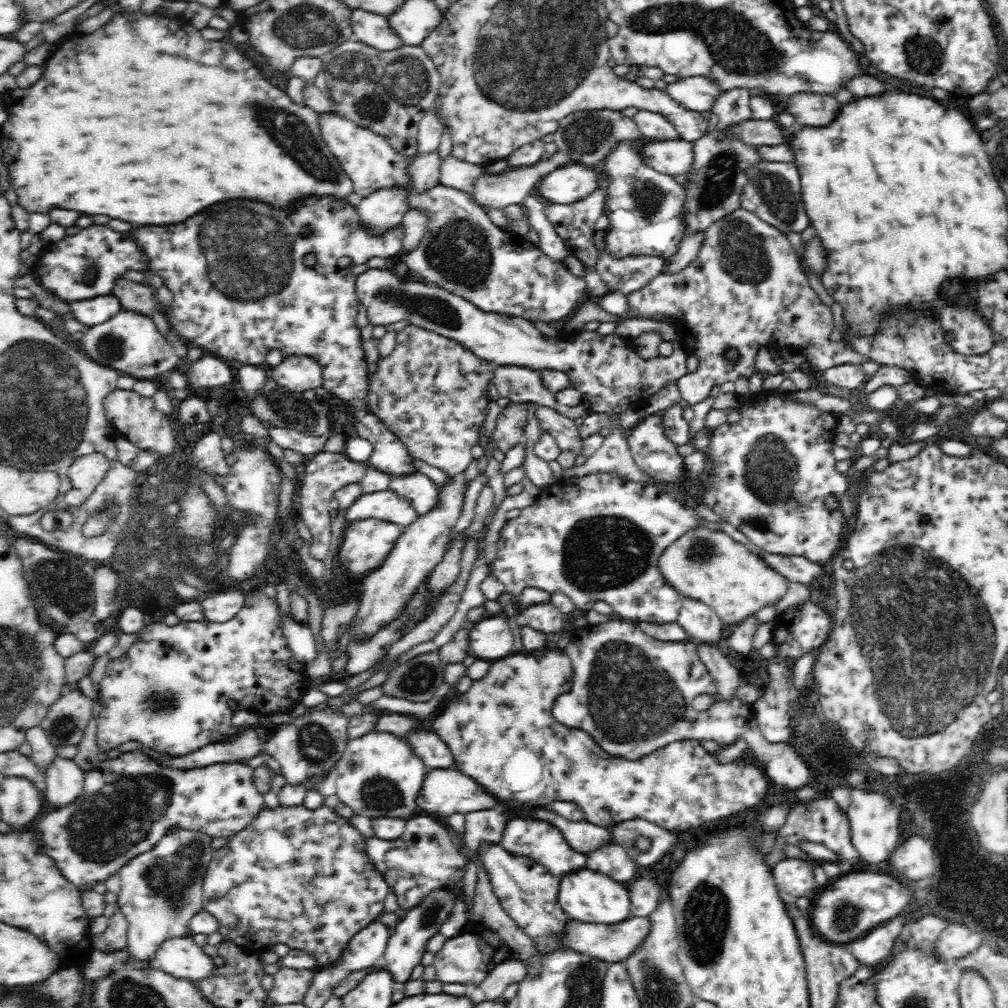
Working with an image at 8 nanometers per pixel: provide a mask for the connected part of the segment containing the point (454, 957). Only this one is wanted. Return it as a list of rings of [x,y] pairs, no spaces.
[[[484,926],[484,930],[480,932],[460,933],[446,939],[444,946],[434,954],[434,961],[431,965],[436,970],[435,979],[441,983],[465,984],[470,988],[488,980],[490,971],[504,961],[510,960],[511,956],[511,948],[505,943],[503,937],[499,936],[499,932]]]

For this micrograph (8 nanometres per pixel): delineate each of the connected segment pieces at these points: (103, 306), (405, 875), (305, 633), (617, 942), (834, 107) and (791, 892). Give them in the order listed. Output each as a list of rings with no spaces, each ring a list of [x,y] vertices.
[[[112,294],[74,300],[68,304],[75,320],[89,327],[102,324],[123,310],[118,298]]]
[[[420,815],[420,818],[406,820],[405,830],[397,840],[380,840],[374,836],[365,842],[366,854],[382,872],[402,912],[414,908],[434,888],[460,889],[465,874],[466,857],[451,840],[444,822],[432,818],[436,817]]]
[[[284,620],[282,629],[284,629],[288,645],[296,660],[307,664],[317,658],[316,640],[306,624]]]
[[[634,916],[616,924],[594,924],[572,921],[567,928],[565,944],[577,951],[607,963],[620,963],[629,958],[650,934],[652,921],[649,916]]]
[[[794,94],[788,98],[787,113],[791,113],[796,120],[796,126],[828,126],[833,123],[842,112],[844,104],[840,104],[832,96],[822,94]]]
[[[782,859],[772,868],[773,880],[777,888],[791,898],[809,895],[817,887],[814,880],[814,867],[815,863],[813,862],[800,859]]]

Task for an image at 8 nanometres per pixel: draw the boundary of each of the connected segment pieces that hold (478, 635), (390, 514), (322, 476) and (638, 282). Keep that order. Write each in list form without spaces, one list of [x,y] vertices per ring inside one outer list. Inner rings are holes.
[[[485,615],[469,632],[469,650],[476,658],[493,661],[513,654],[514,632],[504,615]]]
[[[390,489],[375,493],[362,493],[344,509],[346,524],[366,518],[378,518],[400,524],[403,528],[417,519],[416,511],[408,500],[402,499]]]
[[[323,452],[322,454],[310,456],[301,467],[300,483],[296,493],[300,509],[298,513],[304,519],[306,526],[310,529],[312,540],[309,553],[313,559],[325,561],[328,557],[328,548],[332,544],[332,525],[330,520],[330,502],[334,498],[334,492],[339,488],[346,487],[350,483],[359,483],[367,471],[368,462],[358,462],[348,457],[343,452]]]
[[[597,230],[593,236],[599,248],[599,259],[595,270],[608,286],[610,293],[619,292],[628,296],[640,290],[650,280],[662,273],[662,259],[656,256],[627,256],[614,259],[604,251],[604,234],[606,230]]]

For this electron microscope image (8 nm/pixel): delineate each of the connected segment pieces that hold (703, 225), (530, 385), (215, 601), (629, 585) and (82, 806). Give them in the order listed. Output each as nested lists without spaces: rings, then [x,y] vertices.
[[[734,90],[720,94],[711,112],[718,116],[718,126],[712,134],[705,134],[694,143],[694,166],[685,174],[687,234],[706,230],[716,220],[731,214],[741,207],[741,194],[749,181],[747,170],[763,160],[760,147],[746,144],[733,130],[740,124],[754,119],[750,109],[751,93],[748,90]]]
[[[498,365],[493,376],[493,382],[499,396],[509,398],[514,403],[543,404],[556,409],[573,420],[591,412],[585,404],[580,404],[578,407],[567,407],[558,403],[554,399],[553,393],[544,387],[540,373],[530,366]]]
[[[228,588],[224,592],[216,592],[212,596],[207,595],[200,599],[204,607],[205,620],[216,623],[224,623],[234,618],[245,606],[246,594],[240,592],[239,588]]]
[[[590,472],[586,476],[564,477],[556,480],[551,485],[543,485],[538,499],[533,505],[521,510],[518,517],[510,519],[502,533],[499,534],[497,542],[496,560],[494,560],[494,575],[501,582],[505,591],[512,595],[518,595],[524,588],[540,588],[546,592],[562,593],[570,598],[578,609],[586,609],[590,602],[604,601],[612,606],[613,611],[623,618],[623,621],[632,623],[652,622],[656,624],[669,624],[678,621],[680,606],[682,606],[682,596],[678,596],[678,592],[665,582],[662,574],[659,572],[659,557],[668,548],[672,542],[678,540],[683,534],[689,530],[701,527],[701,517],[710,517],[710,514],[701,506],[684,502],[670,492],[663,490],[654,483],[640,482],[639,480],[630,480],[625,476],[620,476],[617,472]]]
[[[137,750],[129,753],[112,754],[108,760],[100,760],[93,770],[85,771],[84,784],[80,796],[72,800],[70,804],[62,806],[62,808],[56,807],[50,813],[46,814],[42,820],[38,820],[34,834],[37,842],[39,842],[41,852],[52,859],[52,862],[58,867],[62,876],[65,876],[79,890],[88,890],[88,888],[94,889],[97,883],[104,882],[110,874],[117,873],[118,869],[124,866],[130,858],[134,858],[134,856],[138,856],[138,854],[144,854],[144,852],[149,852],[161,840],[162,836],[164,836],[164,832],[166,832],[168,828],[172,828],[172,826],[198,830],[204,835],[212,836],[214,839],[225,837],[230,840],[234,834],[238,834],[238,831],[242,830],[242,828],[246,828],[251,820],[254,820],[256,812],[262,810],[262,808],[265,808],[264,795],[260,794],[260,791],[253,783],[253,769],[240,761],[209,764],[202,768],[182,771],[160,767],[160,765],[158,765],[156,761],[152,761],[148,755],[144,754],[141,750]]]

